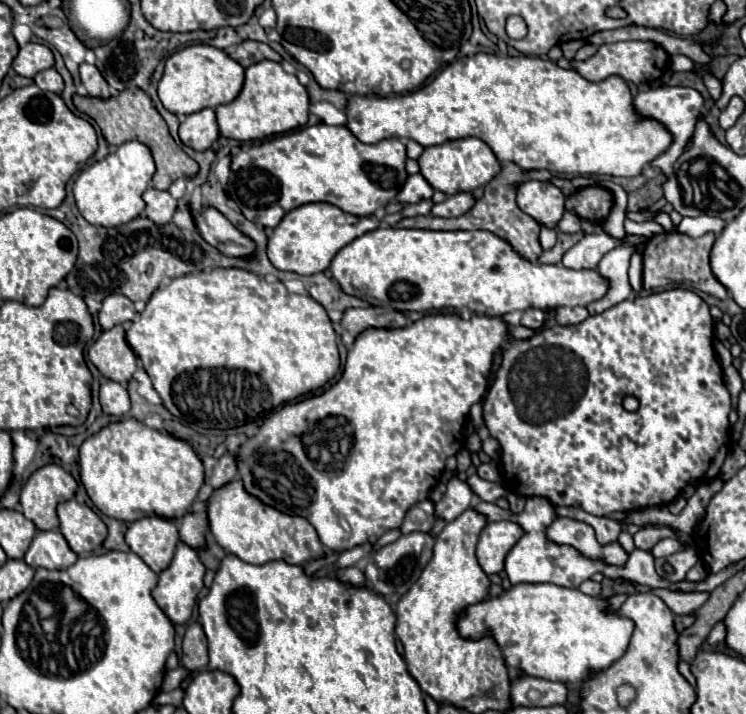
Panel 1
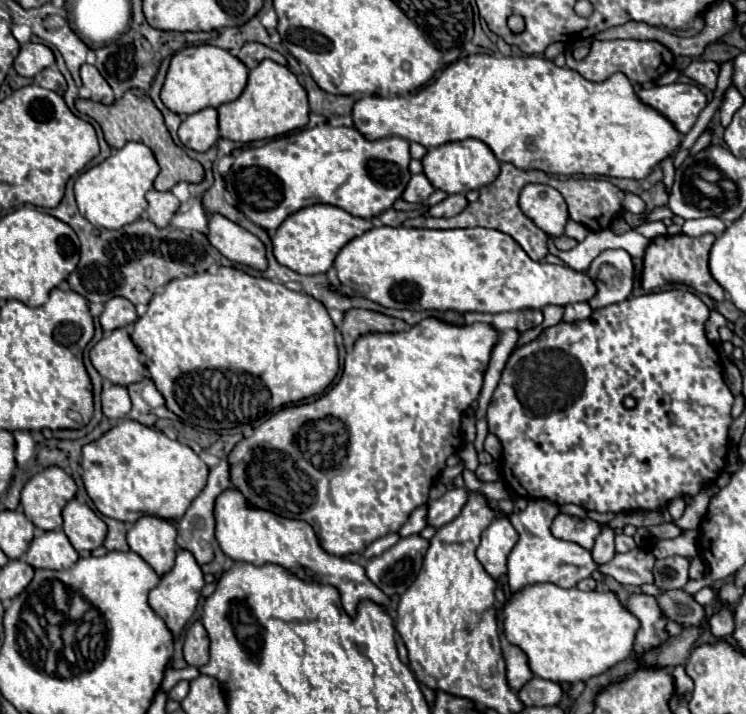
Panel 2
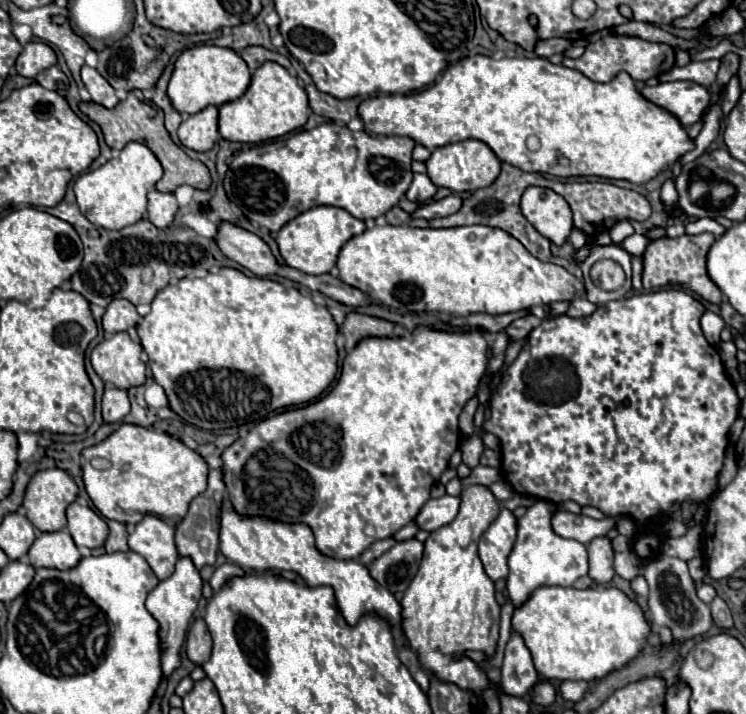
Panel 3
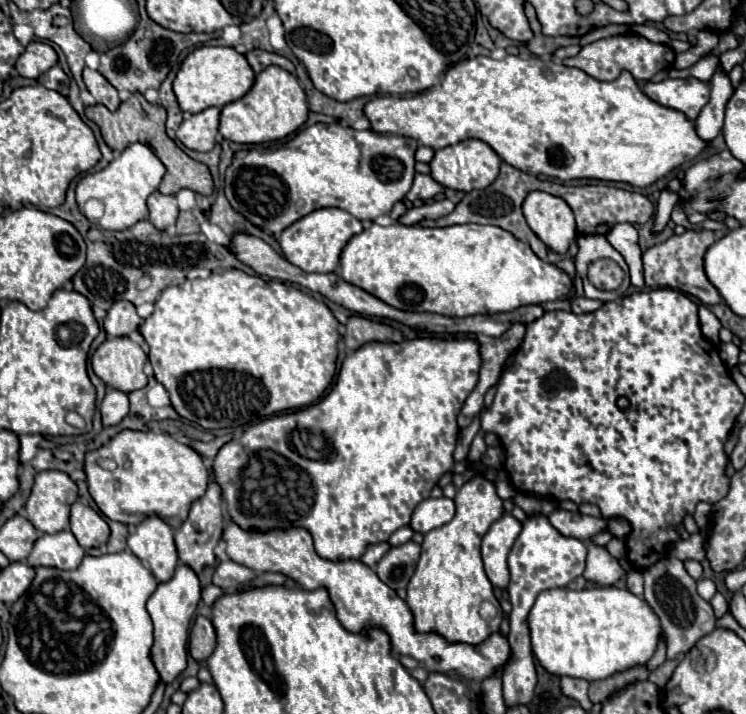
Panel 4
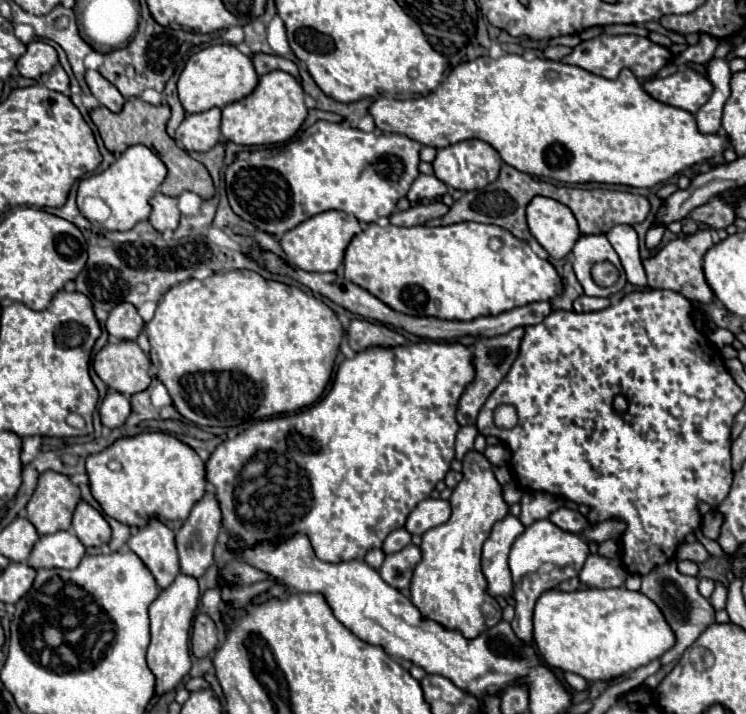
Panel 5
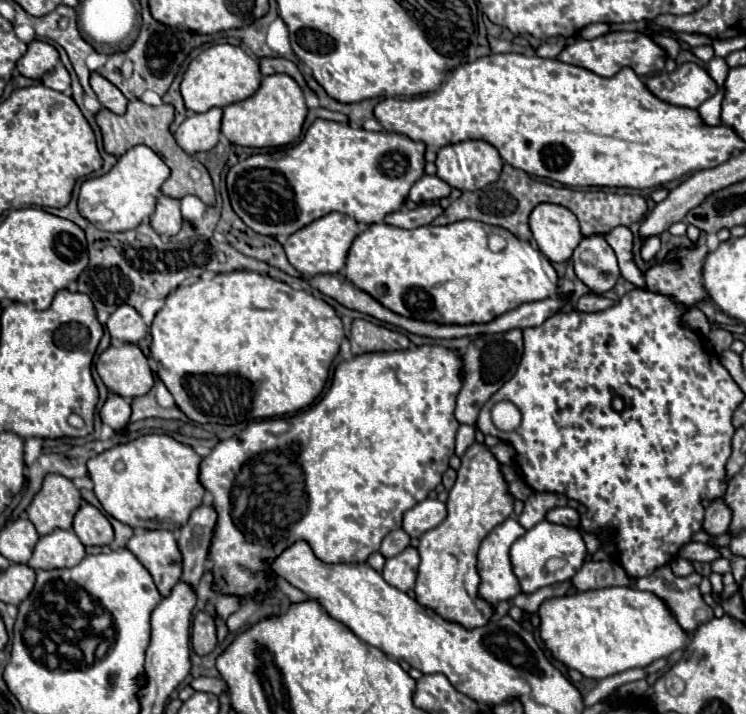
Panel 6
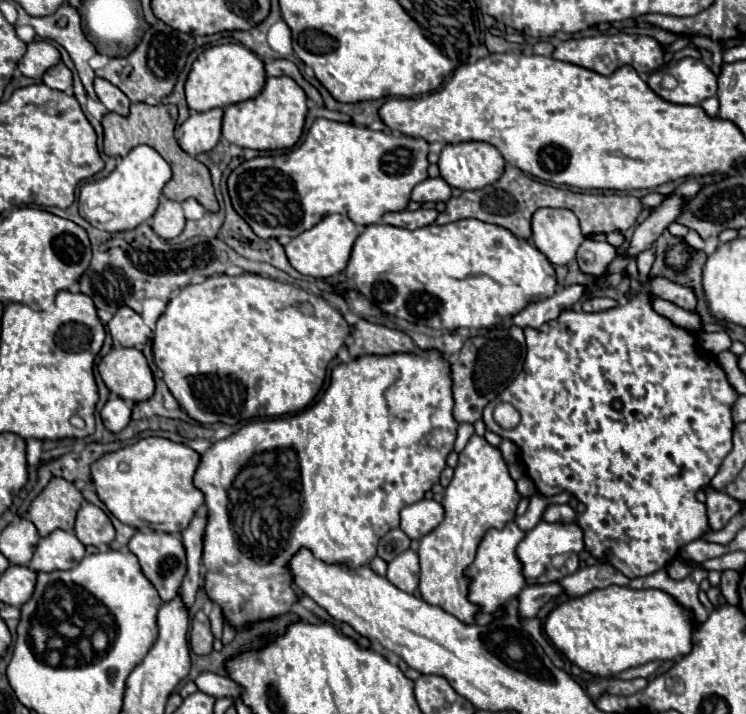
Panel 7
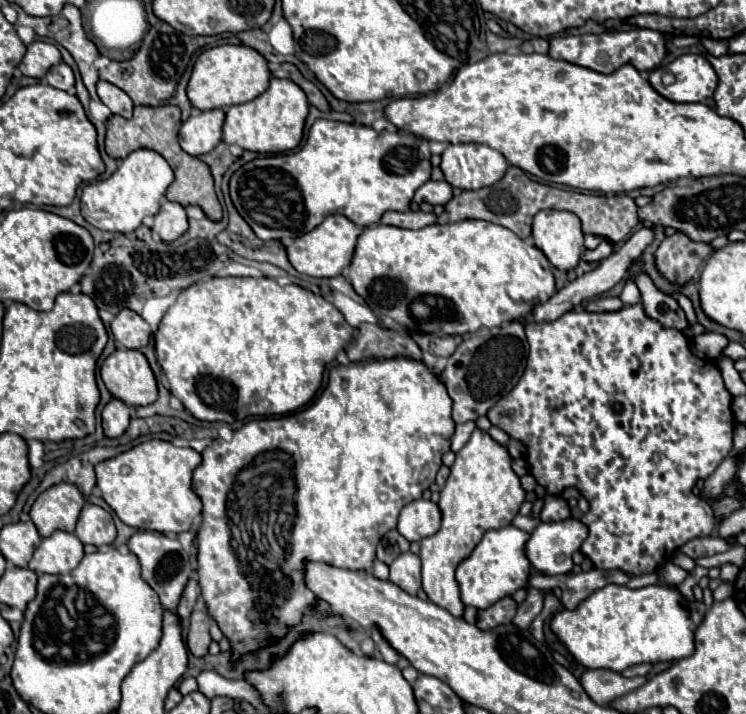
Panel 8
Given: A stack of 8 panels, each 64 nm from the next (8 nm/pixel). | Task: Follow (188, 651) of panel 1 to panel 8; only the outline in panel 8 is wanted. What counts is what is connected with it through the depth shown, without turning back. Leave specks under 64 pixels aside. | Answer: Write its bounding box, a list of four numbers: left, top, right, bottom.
[186,612,212,656]

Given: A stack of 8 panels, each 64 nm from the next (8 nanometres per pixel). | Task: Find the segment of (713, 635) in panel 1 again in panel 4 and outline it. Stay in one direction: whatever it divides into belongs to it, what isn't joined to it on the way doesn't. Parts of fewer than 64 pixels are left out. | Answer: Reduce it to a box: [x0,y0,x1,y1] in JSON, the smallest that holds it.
[710,592,728,618]

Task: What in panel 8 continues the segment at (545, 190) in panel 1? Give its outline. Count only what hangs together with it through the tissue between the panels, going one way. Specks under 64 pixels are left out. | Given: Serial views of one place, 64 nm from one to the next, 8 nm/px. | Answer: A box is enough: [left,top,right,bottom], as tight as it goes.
[532,210,584,272]

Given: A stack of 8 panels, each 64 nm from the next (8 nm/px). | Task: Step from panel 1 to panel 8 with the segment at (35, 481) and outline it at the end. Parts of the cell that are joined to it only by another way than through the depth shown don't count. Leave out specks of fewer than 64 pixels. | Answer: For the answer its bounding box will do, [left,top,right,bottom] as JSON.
[30,484,82,536]

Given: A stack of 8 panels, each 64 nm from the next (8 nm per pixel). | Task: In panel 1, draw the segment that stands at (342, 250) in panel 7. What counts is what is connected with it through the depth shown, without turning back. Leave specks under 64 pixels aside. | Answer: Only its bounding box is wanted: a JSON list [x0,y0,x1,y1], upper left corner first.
[268,202,380,276]

